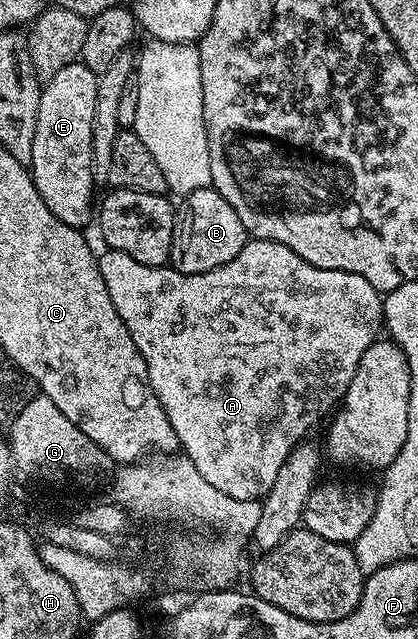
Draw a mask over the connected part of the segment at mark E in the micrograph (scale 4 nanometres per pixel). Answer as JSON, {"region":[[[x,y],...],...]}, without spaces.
{"region":[[[81,62],[64,66],[64,70],[52,74],[52,78],[41,85],[32,162],[28,167],[36,190],[40,190],[40,198],[44,198],[46,204],[86,204],[94,196],[92,118],[96,115],[97,85],[98,73],[88,70]]]}

